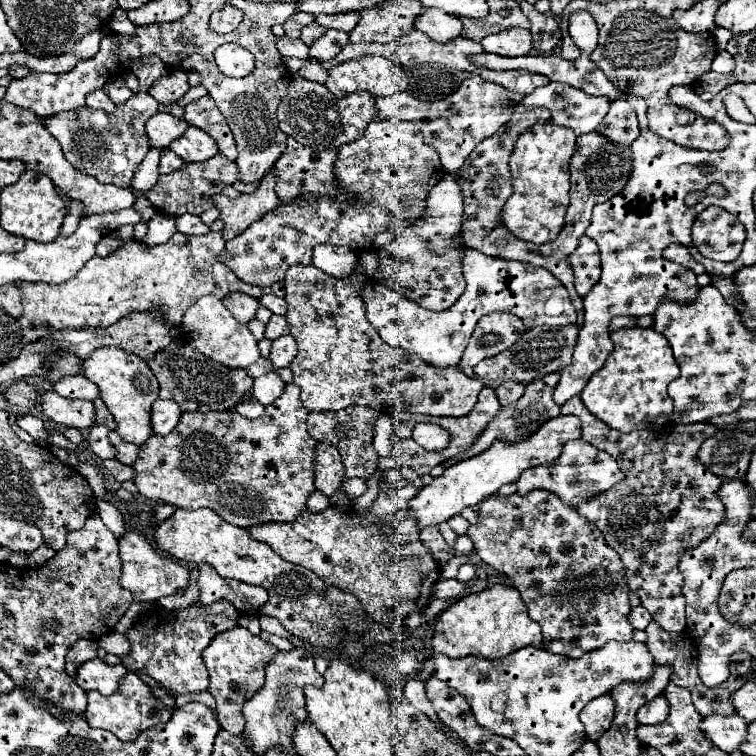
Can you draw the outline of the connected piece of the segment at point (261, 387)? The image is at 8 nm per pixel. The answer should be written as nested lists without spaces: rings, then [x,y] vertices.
[[[269,372],[269,374],[265,374],[265,376],[255,378],[253,396],[255,396],[263,406],[269,406],[275,398],[281,396],[283,388],[285,388],[285,382],[283,382],[275,372]]]

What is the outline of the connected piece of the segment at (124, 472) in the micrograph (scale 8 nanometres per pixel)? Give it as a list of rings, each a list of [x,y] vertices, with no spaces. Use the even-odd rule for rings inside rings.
[[[107,460],[107,468],[113,472],[117,482],[125,482],[125,480],[131,480],[135,476],[135,470],[131,466],[125,466],[117,460]]]

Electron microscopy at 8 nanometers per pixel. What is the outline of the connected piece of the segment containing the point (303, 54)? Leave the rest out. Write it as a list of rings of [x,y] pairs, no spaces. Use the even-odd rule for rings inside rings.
[[[281,36],[277,38],[277,48],[283,56],[297,56],[297,58],[309,58],[309,46],[305,42],[301,42],[299,38],[289,38],[289,36]]]

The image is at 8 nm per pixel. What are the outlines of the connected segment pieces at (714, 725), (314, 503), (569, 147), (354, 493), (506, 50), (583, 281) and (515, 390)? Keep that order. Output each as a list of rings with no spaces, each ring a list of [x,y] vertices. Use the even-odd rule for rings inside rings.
[[[707,716],[699,726],[707,738],[713,740],[717,748],[731,754],[733,750],[741,748],[747,734],[747,722],[741,716]]]
[[[315,490],[315,492],[309,496],[309,500],[307,500],[307,508],[309,508],[311,512],[321,512],[321,510],[325,510],[325,508],[329,508],[329,506],[331,506],[329,498],[323,496],[319,490]]]
[[[547,124],[531,126],[515,144],[509,160],[513,176],[513,196],[505,202],[501,218],[511,234],[533,244],[545,244],[557,238],[565,224],[569,206],[569,164],[575,150],[575,134],[569,128]]]
[[[361,478],[347,480],[347,482],[343,482],[341,490],[345,490],[351,498],[357,498],[357,496],[361,496],[361,494],[367,492],[367,480],[361,480]]]
[[[511,28],[505,32],[489,34],[481,40],[485,52],[499,54],[499,56],[525,56],[533,48],[531,32],[523,28]]]
[[[583,236],[577,250],[569,256],[569,264],[575,272],[575,288],[579,296],[585,296],[601,276],[601,258],[593,238]]]
[[[503,382],[501,386],[495,388],[495,394],[501,402],[501,406],[507,406],[507,404],[513,404],[519,400],[519,396],[523,394],[525,390],[525,384],[519,384],[519,382]]]

